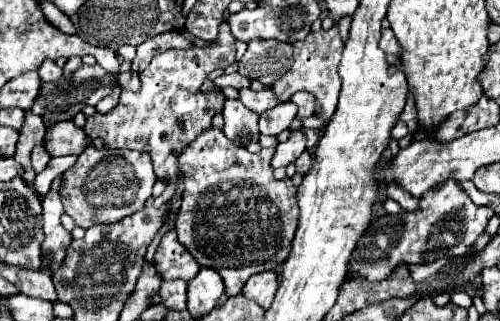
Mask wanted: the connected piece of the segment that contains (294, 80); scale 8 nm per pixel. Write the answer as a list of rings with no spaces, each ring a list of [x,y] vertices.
[[[334,26],[332,30],[310,32],[304,42],[294,42],[292,46],[294,46],[294,64],[278,82],[274,82],[272,90],[278,92],[278,98],[282,100],[290,100],[290,96],[298,90],[312,92],[316,96],[316,114],[330,120],[338,104],[338,92],[342,83],[338,76],[338,66],[340,66],[344,42],[340,40],[338,26]]]

